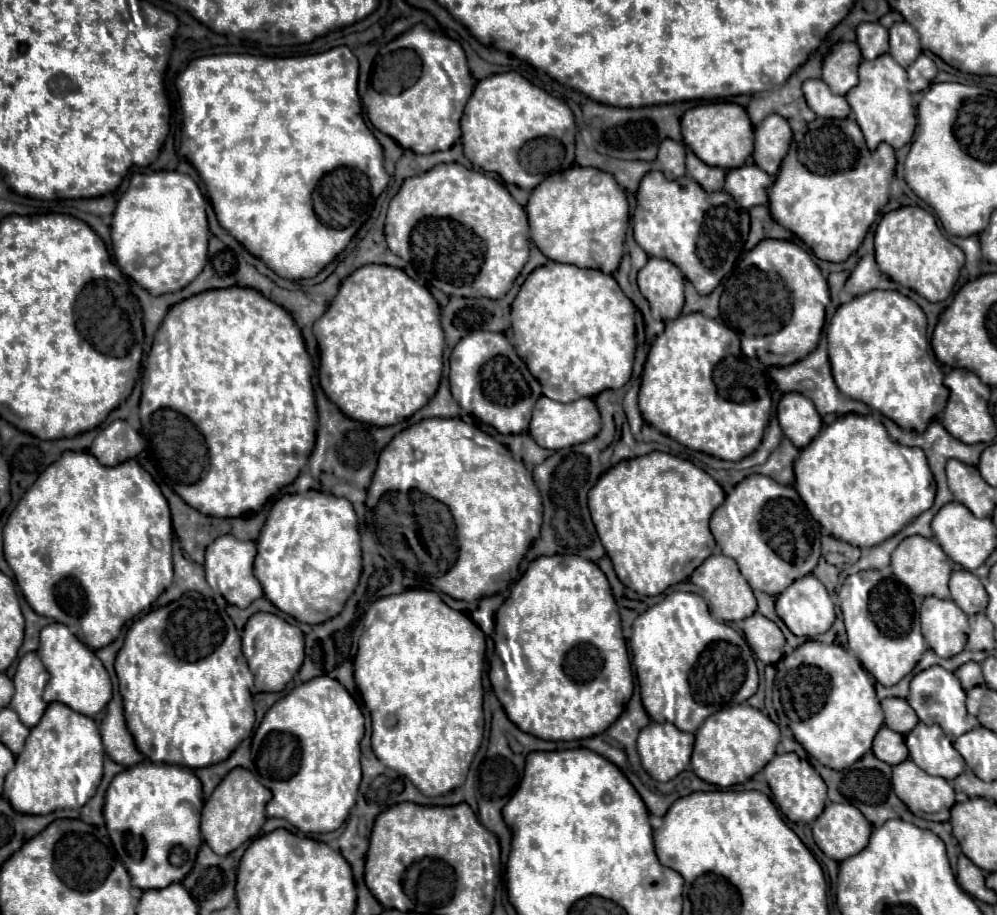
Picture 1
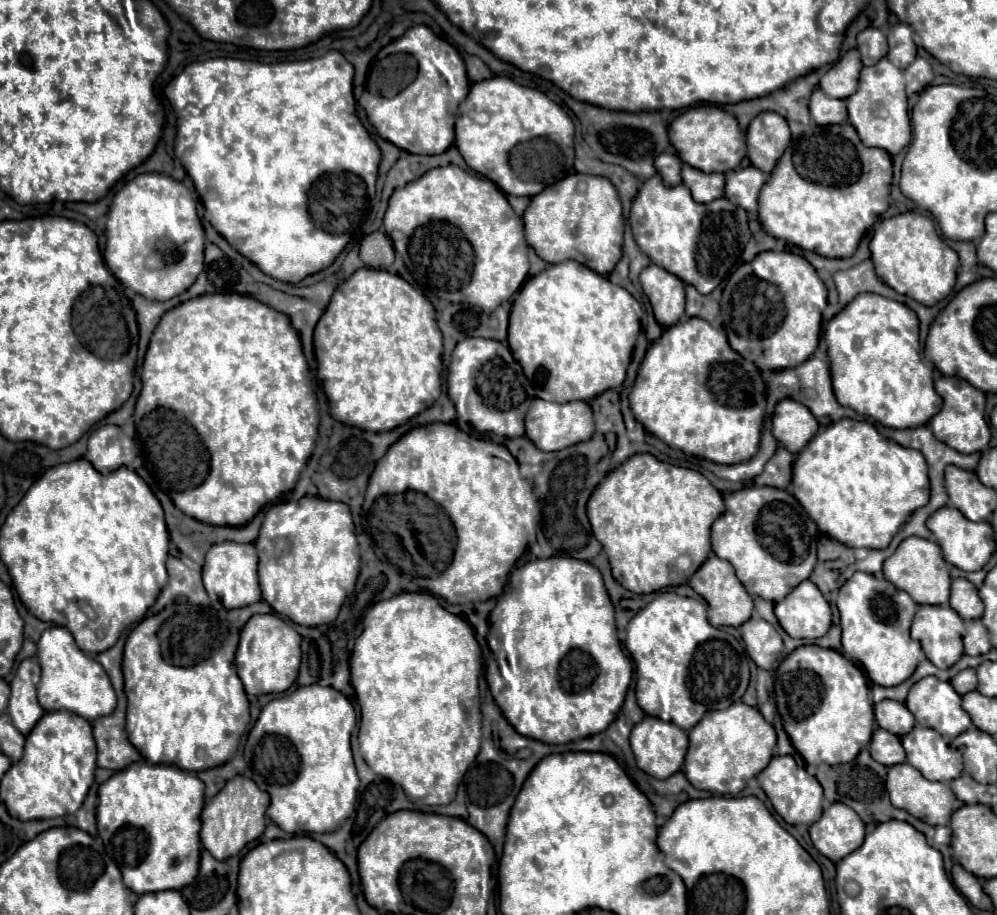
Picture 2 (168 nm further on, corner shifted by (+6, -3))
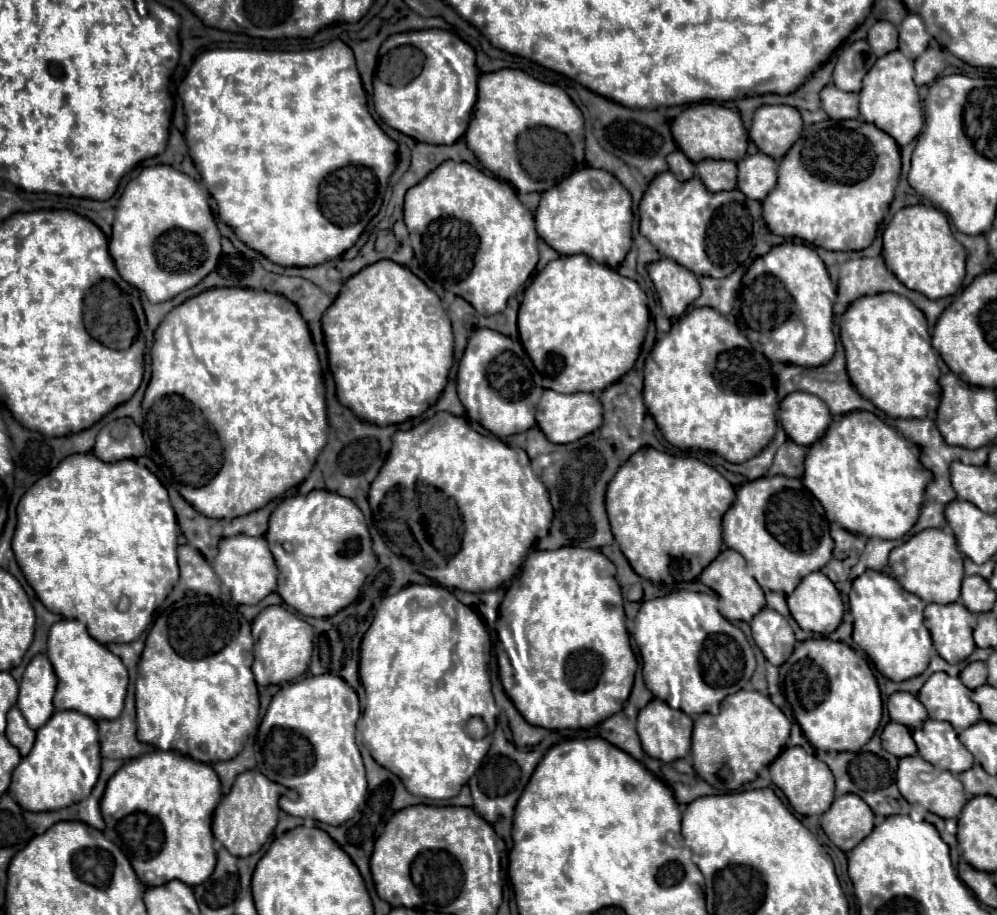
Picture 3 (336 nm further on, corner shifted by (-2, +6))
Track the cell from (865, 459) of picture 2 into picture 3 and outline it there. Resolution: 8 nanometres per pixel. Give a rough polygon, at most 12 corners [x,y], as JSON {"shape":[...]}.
{"shape":[[868,411],[810,445],[802,483],[850,533],[900,539],[932,473]]}

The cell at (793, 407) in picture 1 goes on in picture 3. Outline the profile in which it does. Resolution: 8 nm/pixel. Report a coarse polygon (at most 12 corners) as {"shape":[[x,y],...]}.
{"shape":[[796,391],[782,399],[778,421],[808,447],[828,427],[820,397]]}

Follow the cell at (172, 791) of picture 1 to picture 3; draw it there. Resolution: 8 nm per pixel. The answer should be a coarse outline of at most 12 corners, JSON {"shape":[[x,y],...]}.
{"shape":[[176,751],[108,781],[104,835],[138,879],[216,867],[214,769]]}

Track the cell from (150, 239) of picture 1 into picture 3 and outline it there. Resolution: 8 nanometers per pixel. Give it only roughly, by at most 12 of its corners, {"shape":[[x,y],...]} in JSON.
{"shape":[[170,165],[118,201],[110,255],[162,303],[216,267],[206,195]]}

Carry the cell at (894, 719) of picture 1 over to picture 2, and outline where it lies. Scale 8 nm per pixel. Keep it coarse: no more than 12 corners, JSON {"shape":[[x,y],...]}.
{"shape":[[896,700],[874,706],[880,728],[904,736],[914,726],[912,712]]}

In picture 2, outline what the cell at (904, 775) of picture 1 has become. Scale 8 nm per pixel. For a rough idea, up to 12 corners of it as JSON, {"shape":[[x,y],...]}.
{"shape":[[908,762],[888,768],[892,806],[946,826],[958,806],[944,782]]}

